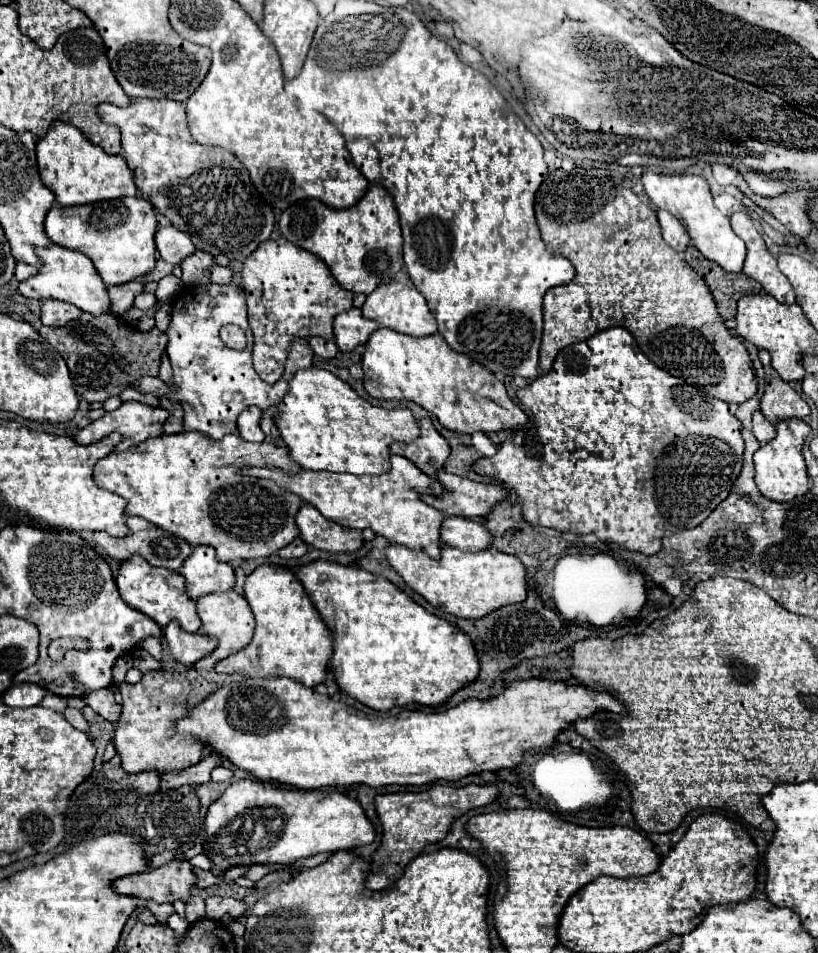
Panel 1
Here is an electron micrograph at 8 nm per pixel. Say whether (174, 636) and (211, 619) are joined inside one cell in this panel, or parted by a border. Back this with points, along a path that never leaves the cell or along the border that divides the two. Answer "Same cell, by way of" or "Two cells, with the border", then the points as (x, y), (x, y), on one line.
Two cells, with the border (194, 666), (200, 659), (212, 653), (218, 646), (218, 640), (215, 637), (199, 632)

